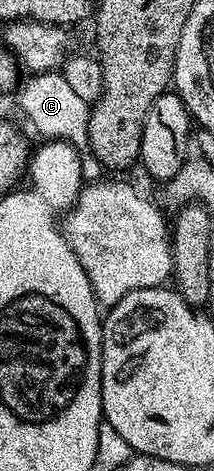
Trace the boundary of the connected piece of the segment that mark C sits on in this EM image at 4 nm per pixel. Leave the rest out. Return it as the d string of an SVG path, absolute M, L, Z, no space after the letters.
M61 71L39 72L30 74L21 81L17 89L18 108L26 115L26 120L46 140L62 140L71 144L81 154L80 170L82 179L86 182L98 182L103 179L102 164L87 150L88 148L88 118L91 105L84 102L84 98L76 95L76 90L68 86Z

